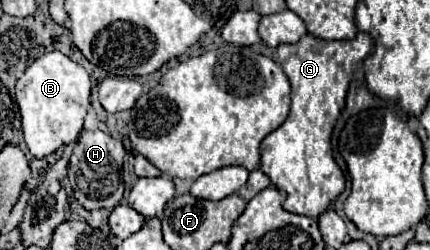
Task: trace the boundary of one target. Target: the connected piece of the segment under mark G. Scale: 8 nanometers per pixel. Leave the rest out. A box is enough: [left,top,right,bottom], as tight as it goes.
[239,33,373,217]

